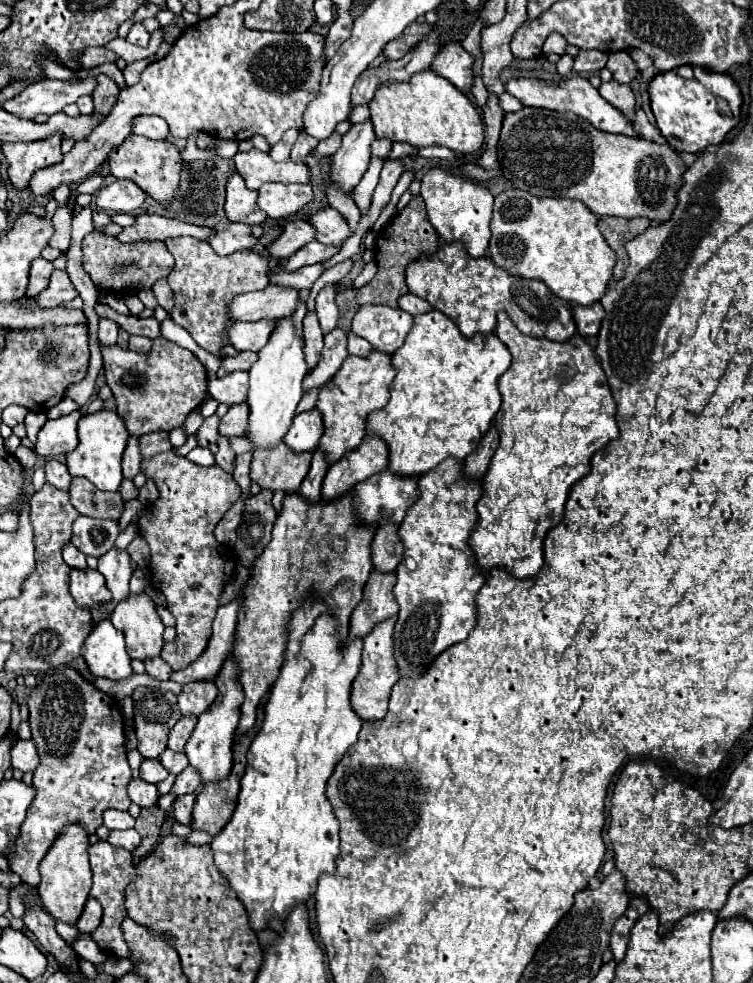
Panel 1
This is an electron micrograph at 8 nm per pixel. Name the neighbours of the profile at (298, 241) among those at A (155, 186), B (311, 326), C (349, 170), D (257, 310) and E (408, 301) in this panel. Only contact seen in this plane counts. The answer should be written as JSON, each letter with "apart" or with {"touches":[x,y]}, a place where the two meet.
{"A":"apart","B":"apart","C":"apart","D":"apart","E":"apart"}

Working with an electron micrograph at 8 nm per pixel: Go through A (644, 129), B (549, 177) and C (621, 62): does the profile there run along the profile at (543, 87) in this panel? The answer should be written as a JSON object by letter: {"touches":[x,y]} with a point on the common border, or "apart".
{"A":{"touches":[634,129]},"B":{"touches":[583,119]},"C":"apart"}

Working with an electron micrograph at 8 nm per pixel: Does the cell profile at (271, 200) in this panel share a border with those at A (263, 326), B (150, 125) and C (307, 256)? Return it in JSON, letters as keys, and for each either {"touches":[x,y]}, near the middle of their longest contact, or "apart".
{"A":"apart","B":"apart","C":"apart"}

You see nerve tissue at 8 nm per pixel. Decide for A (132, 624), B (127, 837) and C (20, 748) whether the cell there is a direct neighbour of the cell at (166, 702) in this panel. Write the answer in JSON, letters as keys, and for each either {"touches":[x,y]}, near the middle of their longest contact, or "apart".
{"A":"apart","B":"apart","C":"apart"}

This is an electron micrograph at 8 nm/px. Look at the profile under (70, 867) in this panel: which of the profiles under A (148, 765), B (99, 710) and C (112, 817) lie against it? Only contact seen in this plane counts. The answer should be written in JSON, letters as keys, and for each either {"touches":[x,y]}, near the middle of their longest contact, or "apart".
{"A":"apart","B":{"touches":[54,843]},"C":"apart"}

